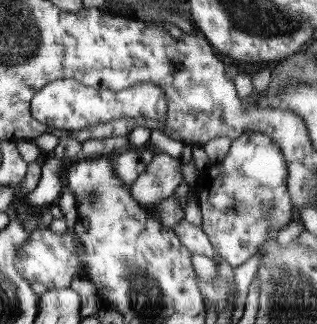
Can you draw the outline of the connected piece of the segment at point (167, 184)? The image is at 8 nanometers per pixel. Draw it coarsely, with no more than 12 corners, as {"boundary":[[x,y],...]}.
{"boundary":[[154,154],[130,185],[132,198],[150,206],[173,196],[180,161]]}

